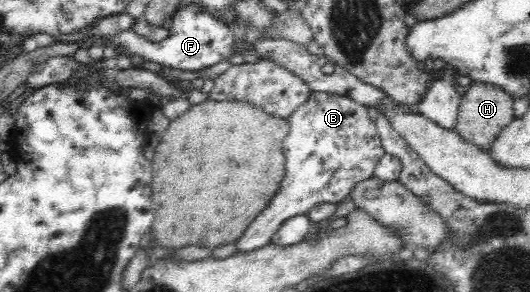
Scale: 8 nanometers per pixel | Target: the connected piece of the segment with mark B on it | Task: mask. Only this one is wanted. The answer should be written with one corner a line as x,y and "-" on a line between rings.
312,92
309,99
294,110
288,120
290,129
284,139
285,143
283,143
285,157
287,157
287,175
285,175
277,195
269,203
269,207
253,221
253,225
247,229
247,233
241,239
237,239
238,251
246,252
265,247
271,241
271,237
279,231
279,227
284,221
295,215
307,214
307,211
315,205
322,203
335,205
339,201
343,201
361,181
374,177
377,163
385,153
375,122
367,115
367,108
349,97

